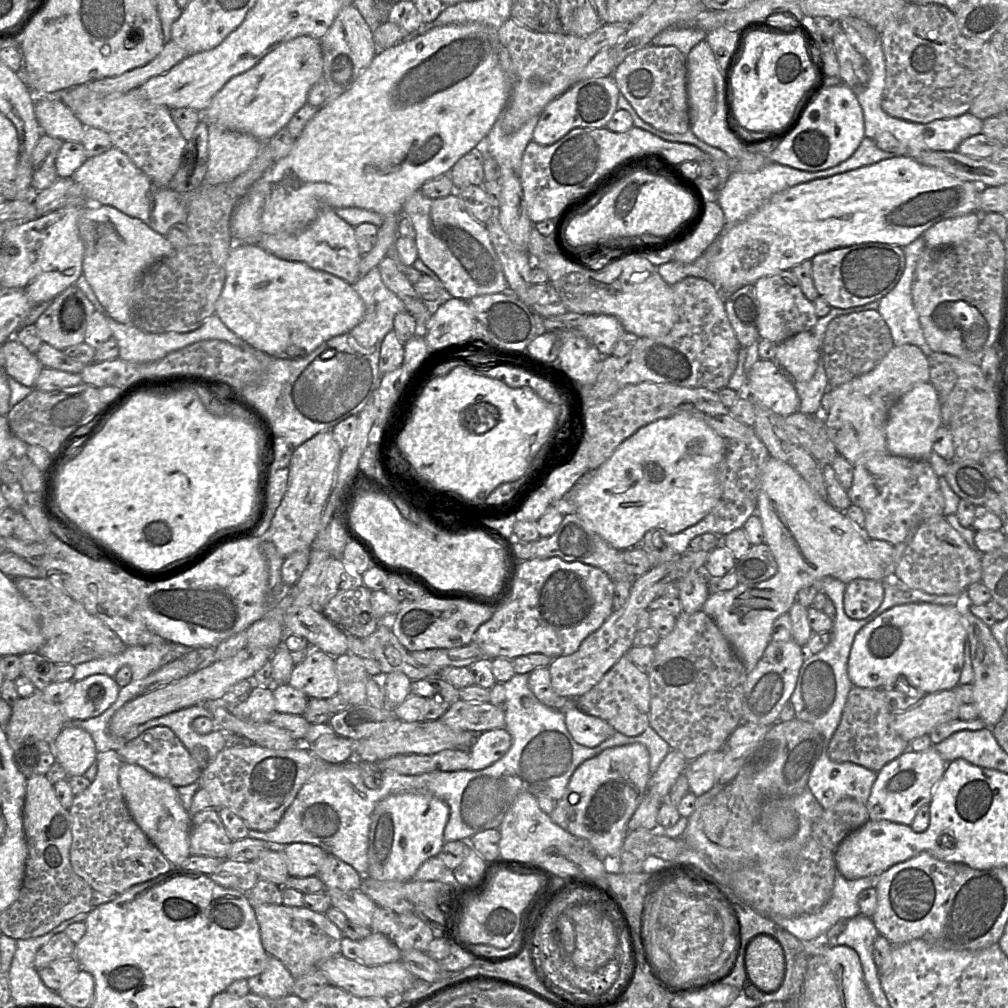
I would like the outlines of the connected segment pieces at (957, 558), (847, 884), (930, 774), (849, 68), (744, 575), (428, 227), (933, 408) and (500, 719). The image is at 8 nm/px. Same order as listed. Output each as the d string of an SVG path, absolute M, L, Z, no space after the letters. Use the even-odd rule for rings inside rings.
M931 517L920 524L903 556L896 566L893 579L898 579L912 589L928 594L956 595L982 580L982 554L970 547L960 534L946 521L945 517Z
M838 870L835 874L832 895L828 902L818 911L804 914L797 917L782 917L779 915L768 916L777 925L797 937L806 944L820 942L825 937L825 933L834 926L840 919L850 919L860 914L858 897L859 894L870 887L875 887L876 876L867 876L850 880L845 878Z
M932 746L925 751L914 752L908 749L899 757L882 767L878 772L866 808L869 820L888 820L904 825L911 825L918 810L929 805L932 792L946 770L945 762Z
M843 29L832 38L840 66L839 76L856 94L861 93L871 77L871 66L865 56L849 42Z
M765 543L751 545L748 552L736 561L735 572L738 583L751 585L773 577L778 566L775 558Z
M416 191L404 202L402 213L407 215L413 224L418 258L438 276L451 297L468 301L480 295L510 292L485 224L471 216L456 192L443 198L431 199Z
M930 382L920 383L905 393L890 408L885 424L886 450L899 457L928 460L933 452L935 432L941 425L939 395Z
M458 700L439 718L454 730L483 733L505 727L505 711L489 702Z

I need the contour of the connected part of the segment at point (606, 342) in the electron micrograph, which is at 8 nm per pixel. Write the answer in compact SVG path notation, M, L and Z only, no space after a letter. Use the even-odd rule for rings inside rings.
M584 315L584 320L576 328L601 353L602 356L612 355L618 338L624 332L619 320L611 315Z

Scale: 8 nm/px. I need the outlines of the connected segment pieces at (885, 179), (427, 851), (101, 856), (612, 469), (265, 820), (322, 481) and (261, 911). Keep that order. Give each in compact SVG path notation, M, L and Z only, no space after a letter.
M895 156L892 158L881 160L881 161L874 163L874 164L871 164L871 165L866 165L866 166L854 169L854 170L850 170L847 172L836 174L836 175L831 176L831 177L819 178L819 179L815 179L815 180L812 180L812 181L809 181L806 183L801 183L801 184L795 185L795 186L787 188L787 189L785 189L779 193L774 194L765 204L763 204L756 212L750 214L744 221L741 221L741 222L734 224L734 225L726 225L726 220L725 220L724 230L717 237L717 239L705 251L705 257L708 260L708 267L706 270L706 280L711 282L714 285L714 287L719 292L721 292L722 295L725 294L725 295L728 295L728 297L729 297L731 294L733 294L734 292L739 290L741 287L743 287L747 284L754 284L761 277L765 277L765 276L769 276L769 275L773 275L773 274L779 274L784 270L791 269L793 266L800 264L801 262L803 262L805 260L812 259L818 253L826 252L826 251L832 250L832 249L841 248L841 247L848 247L848 246L861 244L861 243L868 243L868 242L889 243L889 244L896 244L900 247L904 247L904 246L910 244L911 242L913 242L918 237L920 237L927 229L932 227L934 224L936 224L942 220L954 218L954 217L959 217L959 216L962 216L962 215L965 215L968 213L979 211L979 189L981 187L985 187L985 186L981 186L979 184L976 184L976 183L970 182L970 181L960 180L956 177L954 177L953 175L947 174L947 173L945 173L939 169L923 165L923 164L919 163L917 160L915 160L914 158L909 157L909 156Z
M393 794L380 801L372 814L367 876L379 881L412 880L425 861L440 853L449 815L449 806L429 794Z
M115 750L98 752L97 775L90 786L73 799L70 862L74 872L94 890L104 895L127 889L171 871L174 866L149 840L132 818L121 787L119 770L124 763Z
M679 413L667 418L661 418L639 428L633 435L624 440L599 468L592 471L591 476L584 485L576 484L571 489L572 510L580 517L585 525L599 534L612 547L625 550L641 545L643 536L652 528L661 528L668 534L677 534L703 519L719 502L721 485L718 479L719 466L725 455L726 440L716 433L703 420L688 413Z
M304 743L287 751L227 745L203 768L200 788L210 795L213 809L228 808L245 821L249 830L267 832L277 827L302 786L325 764L332 763L316 756Z
M331 430L318 433L294 449L290 461L288 488L266 532L266 537L260 537L269 539L282 557L286 558L298 550L311 549L319 530L324 506L335 483L340 456L341 449L335 442Z
M262 904L254 907L254 911L265 951L279 959L294 979L312 969L319 969L321 962L341 953L343 933L325 914L303 906L289 907L283 904Z

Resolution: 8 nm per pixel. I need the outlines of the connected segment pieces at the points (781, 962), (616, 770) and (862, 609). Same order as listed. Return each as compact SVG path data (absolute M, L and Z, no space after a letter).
M765 934L754 937L746 949L745 970L761 992L776 991L785 975L785 955L779 942Z
M640 743L616 746L582 762L569 779L562 798L549 815L559 827L583 838L602 859L617 859L627 835L627 823L648 788L650 755Z
M854 579L846 585L844 610L855 620L867 618L882 603L885 583L870 579Z

